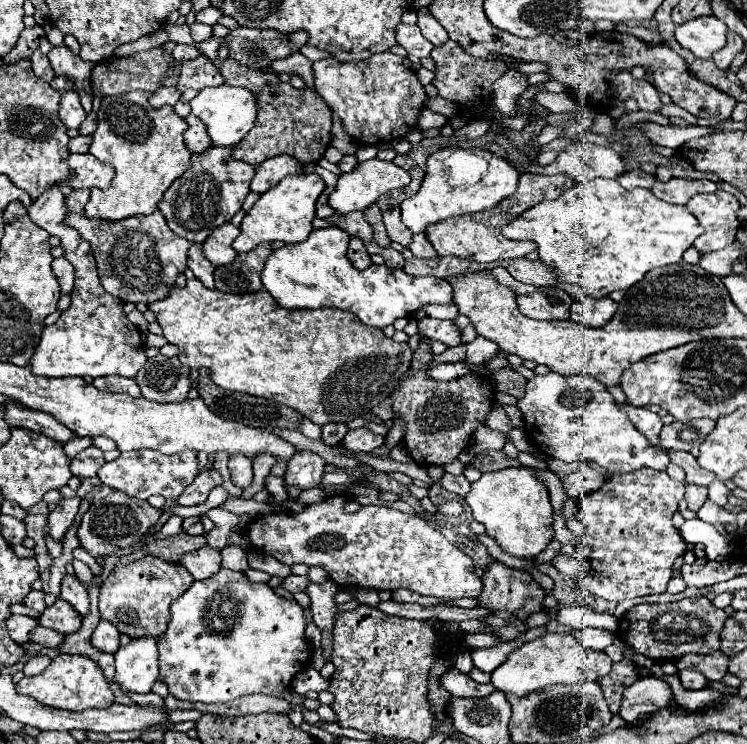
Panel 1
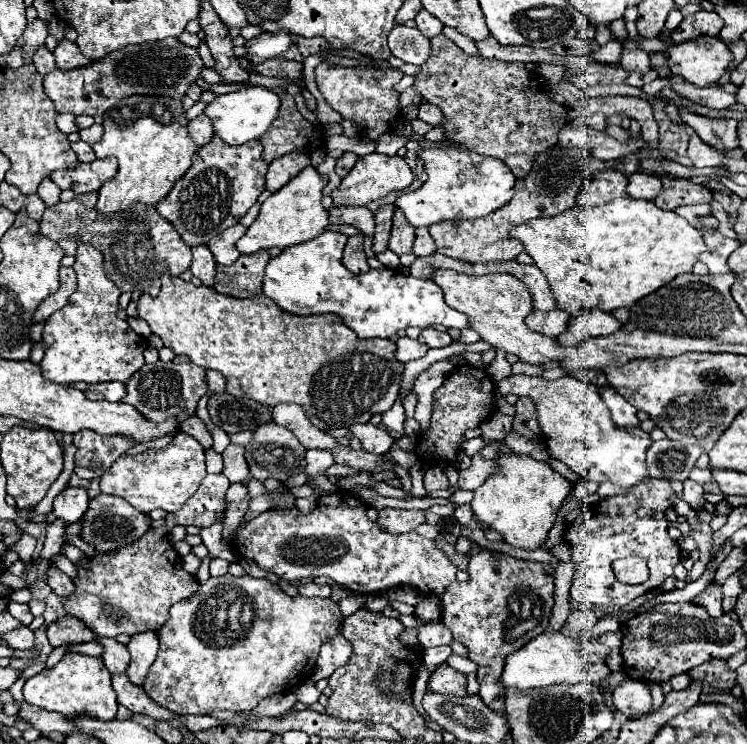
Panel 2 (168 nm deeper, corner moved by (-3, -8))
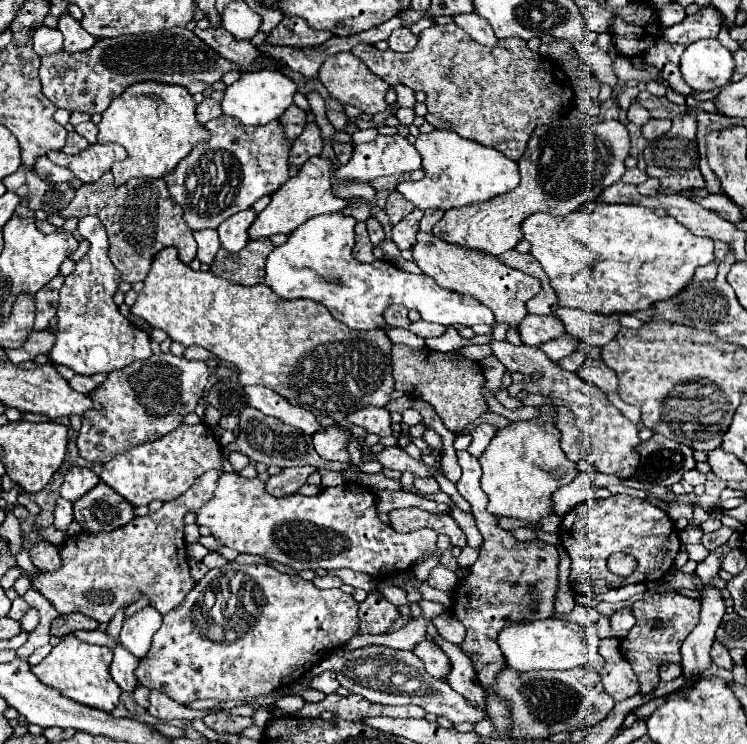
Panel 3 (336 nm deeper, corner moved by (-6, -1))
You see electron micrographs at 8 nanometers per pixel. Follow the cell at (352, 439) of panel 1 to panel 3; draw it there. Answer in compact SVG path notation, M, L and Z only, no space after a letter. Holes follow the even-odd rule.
M364 407L360 411L354 411L352 415L348 415L348 421L366 429L368 433L376 433L380 437L388 437L392 435L390 429L390 413L386 409L378 409L378 407Z

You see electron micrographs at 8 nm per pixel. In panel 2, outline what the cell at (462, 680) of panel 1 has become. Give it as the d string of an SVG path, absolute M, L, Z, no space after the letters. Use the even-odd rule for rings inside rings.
M449 664L437 666L435 672L431 672L427 686L429 686L429 690L439 692L439 694L467 696L467 692L465 692L465 686L467 686L465 674L459 672L459 670L453 670Z

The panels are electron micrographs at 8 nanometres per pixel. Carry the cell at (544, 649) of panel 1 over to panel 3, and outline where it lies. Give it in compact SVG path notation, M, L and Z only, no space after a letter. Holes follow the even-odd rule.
M546 619L536 623L518 623L504 629L498 635L498 645L506 657L506 665L524 671L542 671L542 669L574 669L574 667L600 667L604 659L598 653L600 637L594 627L584 627L564 619Z

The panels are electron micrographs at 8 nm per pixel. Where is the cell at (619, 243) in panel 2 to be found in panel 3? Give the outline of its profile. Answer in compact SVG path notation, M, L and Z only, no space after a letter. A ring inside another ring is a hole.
M598 203L592 211L578 209L562 217L534 213L522 221L522 233L524 239L532 245L530 253L540 261L542 269L550 277L550 285L558 295L558 305L602 315L650 309L656 299L670 299L670 295L680 293L680 289L684 289L684 285L692 279L696 267L714 259L712 239L696 237L676 219L658 217L652 209L642 205Z

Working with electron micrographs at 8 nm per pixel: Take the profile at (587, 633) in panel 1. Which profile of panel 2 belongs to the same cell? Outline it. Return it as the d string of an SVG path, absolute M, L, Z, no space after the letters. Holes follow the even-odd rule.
M615 630L615 632L605 632L599 636L599 642L609 646L609 648L619 648L621 646L621 640L623 640L623 634L621 630Z

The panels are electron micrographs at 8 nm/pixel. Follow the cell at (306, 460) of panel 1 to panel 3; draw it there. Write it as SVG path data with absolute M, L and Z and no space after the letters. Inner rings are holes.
M340 425L326 427L314 435L316 453L328 461L340 461L340 463L350 461L346 445L348 445L348 431Z

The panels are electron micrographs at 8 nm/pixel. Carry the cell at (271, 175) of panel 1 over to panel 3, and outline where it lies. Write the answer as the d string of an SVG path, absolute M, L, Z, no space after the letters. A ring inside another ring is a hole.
M310 123L310 125L306 125L304 133L292 143L290 157L288 157L288 165L290 165L290 167L300 167L300 165L306 163L310 157L320 155L320 153L322 153L320 129L318 129L318 125Z

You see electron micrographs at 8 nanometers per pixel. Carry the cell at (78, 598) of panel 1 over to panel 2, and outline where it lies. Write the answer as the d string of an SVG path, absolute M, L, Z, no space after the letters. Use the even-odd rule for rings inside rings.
M53 566L47 570L47 584L61 598L69 596L73 592L73 588L75 588L71 578L67 574L63 574L59 568L53 568Z

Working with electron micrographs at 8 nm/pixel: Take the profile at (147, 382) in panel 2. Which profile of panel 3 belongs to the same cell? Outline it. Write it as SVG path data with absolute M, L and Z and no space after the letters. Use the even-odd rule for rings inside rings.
M172 353L152 355L114 371L106 377L104 387L98 387L94 393L90 393L96 401L104 403L104 411L86 411L82 415L82 427L76 437L80 457L88 463L104 465L108 459L130 447L164 437L182 423L184 415L194 411L208 379L212 375L230 377L226 371L230 369L208 367L204 361L188 361ZM134 385L138 385L138 389Z

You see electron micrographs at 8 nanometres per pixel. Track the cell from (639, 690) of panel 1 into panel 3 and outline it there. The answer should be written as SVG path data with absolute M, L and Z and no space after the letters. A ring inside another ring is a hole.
M622 659L620 663L604 663L604 667L600 669L600 677L604 689L618 703L640 693L640 683L636 679L636 673L632 671L632 667L628 667L626 659Z

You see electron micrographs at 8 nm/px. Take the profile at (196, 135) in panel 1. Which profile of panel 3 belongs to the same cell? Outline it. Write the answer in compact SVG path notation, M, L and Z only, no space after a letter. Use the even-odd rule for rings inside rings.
M206 97L198 107L196 107L196 121L200 125L208 123L210 119L216 119L222 115L222 109L220 109L220 103L218 101L212 101L210 97Z

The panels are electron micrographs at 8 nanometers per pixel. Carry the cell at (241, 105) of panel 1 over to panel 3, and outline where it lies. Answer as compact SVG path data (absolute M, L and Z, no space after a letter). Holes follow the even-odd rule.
M262 69L256 73L244 73L236 83L228 85L222 99L222 111L228 117L238 119L242 125L266 125L276 121L290 105L296 93L296 85L290 77L282 75L278 69Z

